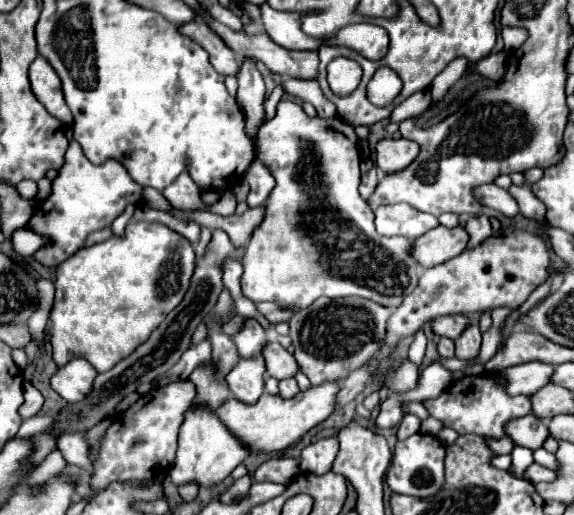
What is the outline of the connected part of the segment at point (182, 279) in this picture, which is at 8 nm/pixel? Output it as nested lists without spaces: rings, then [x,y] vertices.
[[[130,221],[124,237],[110,237],[108,241],[76,251],[56,271],[56,297],[50,313],[54,363],[64,367],[74,357],[84,357],[98,373],[112,369],[118,361],[134,353],[136,347],[142,345],[166,319],[166,315],[180,305],[190,287],[194,267],[196,255],[190,241],[160,223]]]

